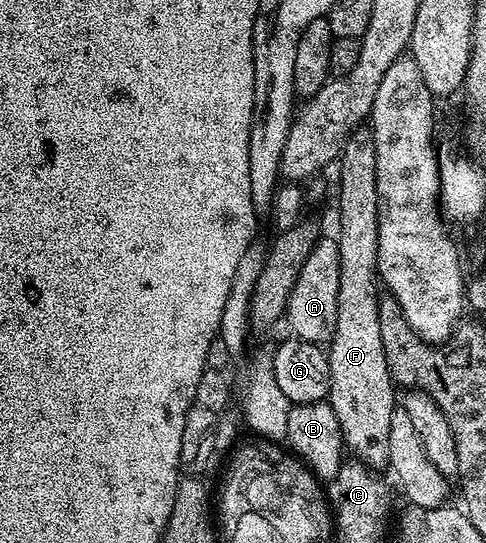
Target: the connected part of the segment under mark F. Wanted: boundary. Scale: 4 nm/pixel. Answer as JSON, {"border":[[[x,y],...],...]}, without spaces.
{"border":[[[360,127],[351,134],[351,138],[343,144],[343,152],[337,162],[339,169],[339,233],[337,240],[339,242],[339,254],[341,255],[341,287],[337,291],[337,323],[335,324],[335,333],[329,342],[329,356],[327,362],[331,368],[331,392],[329,394],[329,403],[337,415],[337,423],[343,432],[343,443],[348,450],[351,449],[356,458],[366,466],[375,471],[382,470],[390,462],[389,455],[389,431],[391,430],[391,420],[397,412],[397,393],[395,397],[396,382],[389,371],[389,363],[385,361],[385,347],[381,347],[381,319],[379,318],[379,298],[381,296],[380,286],[377,284],[377,266],[379,263],[379,196],[377,195],[377,151],[375,150],[375,139],[371,134],[370,128]]]}

